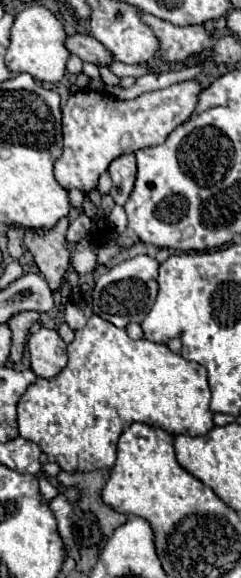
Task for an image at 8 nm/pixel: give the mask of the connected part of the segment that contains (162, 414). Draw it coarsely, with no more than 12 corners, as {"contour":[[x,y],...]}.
{"contour":[[106,319],[18,401],[62,471],[110,469],[132,423],[212,427],[204,365]]}

